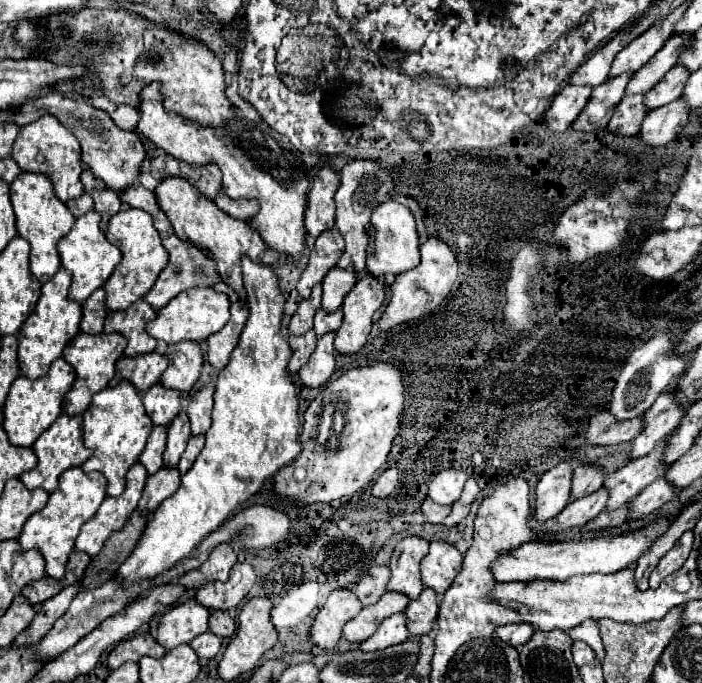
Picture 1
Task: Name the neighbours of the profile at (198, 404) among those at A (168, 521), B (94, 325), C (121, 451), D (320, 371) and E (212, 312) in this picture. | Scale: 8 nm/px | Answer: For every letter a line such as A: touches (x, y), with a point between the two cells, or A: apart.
A: touches (212, 409)
B: apart
C: apart
D: apart
E: apart

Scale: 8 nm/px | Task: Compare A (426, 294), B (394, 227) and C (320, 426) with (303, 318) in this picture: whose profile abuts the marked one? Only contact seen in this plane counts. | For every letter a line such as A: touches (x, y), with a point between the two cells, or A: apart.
A: apart
B: apart
C: apart

